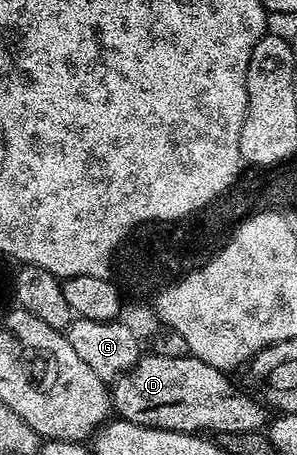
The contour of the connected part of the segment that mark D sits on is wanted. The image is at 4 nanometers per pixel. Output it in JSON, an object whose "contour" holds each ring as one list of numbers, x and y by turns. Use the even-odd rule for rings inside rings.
{"contour":[[189,353,186,357,145,354,128,372,111,384,115,414,134,425,185,431,188,435,263,432,270,422,269,408,255,395,239,391,223,371]]}

